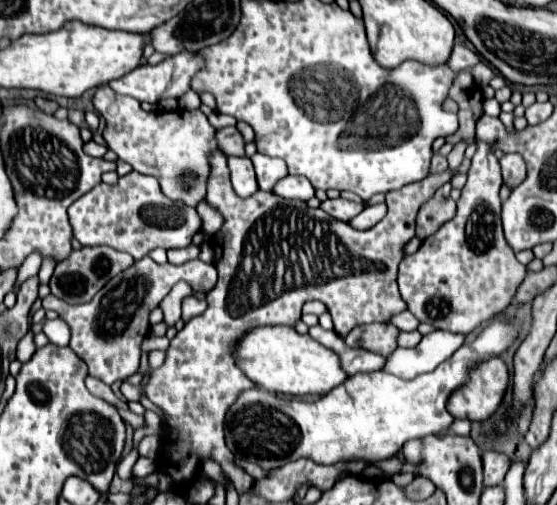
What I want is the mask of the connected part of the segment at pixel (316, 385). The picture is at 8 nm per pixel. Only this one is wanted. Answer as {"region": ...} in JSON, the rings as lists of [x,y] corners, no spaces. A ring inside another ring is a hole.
{"region":[[[283,325],[251,329],[235,347],[235,361],[257,387],[295,397],[325,395],[347,379],[337,353],[319,345],[309,335],[299,335],[295,329]]]}

